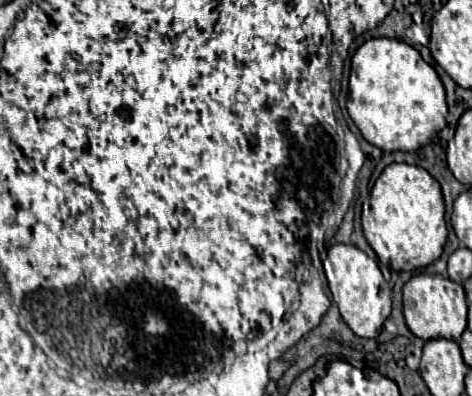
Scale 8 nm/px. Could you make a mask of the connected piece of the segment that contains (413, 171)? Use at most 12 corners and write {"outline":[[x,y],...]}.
{"outline":[[388,164],[364,201],[362,230],[400,272],[440,258],[440,184]]}

